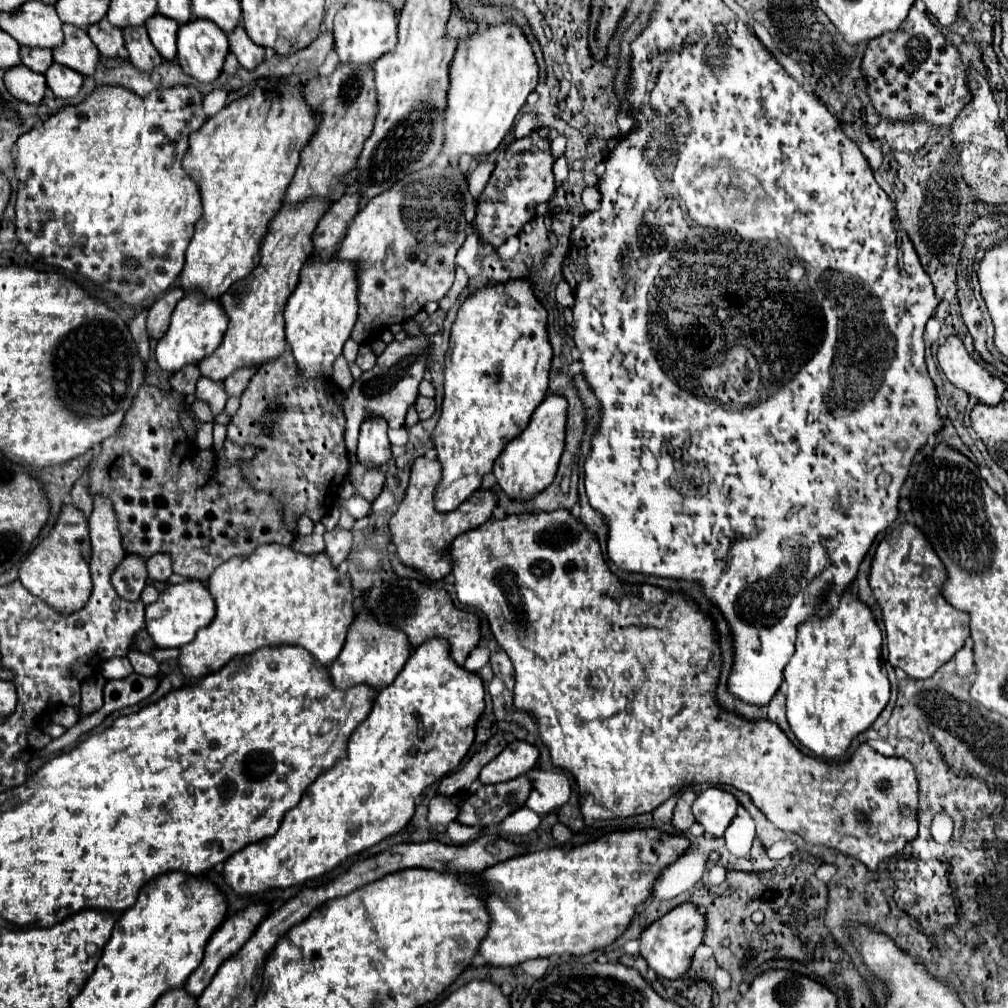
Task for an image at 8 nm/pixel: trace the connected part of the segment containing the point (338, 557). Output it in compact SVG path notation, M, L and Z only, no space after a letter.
M332 529L328 533L324 533L324 541L326 541L326 555L330 557L332 565L338 567L352 545L352 533L350 531L342 531L342 529Z

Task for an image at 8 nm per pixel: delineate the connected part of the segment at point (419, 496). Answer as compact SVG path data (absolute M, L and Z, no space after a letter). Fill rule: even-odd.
M418 457L410 471L410 485L406 495L388 523L390 541L396 545L398 559L406 567L422 571L430 581L438 581L450 573L452 565L448 561L448 545L454 541L454 537L486 523L496 507L496 495L490 489L478 489L468 501L464 501L464 505L460 505L460 509L444 515L436 513L432 505L432 489L436 487L436 481L440 481L440 465L436 465L436 459L428 461Z

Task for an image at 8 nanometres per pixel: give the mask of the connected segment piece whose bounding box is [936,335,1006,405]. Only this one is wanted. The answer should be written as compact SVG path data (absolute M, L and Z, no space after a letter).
M948 337L946 343L938 349L936 357L940 369L954 387L974 395L984 405L996 405L1002 401L1006 383L998 377L992 377L982 365L974 361L964 349L960 337Z

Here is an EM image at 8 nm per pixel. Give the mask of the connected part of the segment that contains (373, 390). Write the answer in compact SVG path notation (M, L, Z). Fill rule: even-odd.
M408 337L406 341L398 343L392 341L384 353L376 359L374 369L362 373L348 391L344 391L342 409L346 415L346 447L350 453L356 451L358 429L368 417L384 417L392 429L404 425L406 411L414 405L418 397L418 385L426 371L426 361L430 355L430 343L426 339Z

